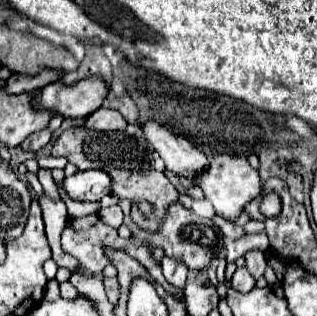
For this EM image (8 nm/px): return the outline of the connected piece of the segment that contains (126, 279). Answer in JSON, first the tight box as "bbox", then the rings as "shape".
{"bbox":[105,249,153,287],"shape":[[[107,249],[105,255],[107,255],[107,259],[115,265],[115,269],[117,269],[117,279],[119,279],[119,283],[121,283],[123,287],[129,287],[129,283],[131,283],[131,279],[133,279],[135,275],[139,275],[139,277],[143,277],[143,279],[147,279],[147,281],[153,279],[153,277],[147,273],[147,269],[145,269],[135,257],[131,257],[129,253],[119,251],[119,249]]]}

